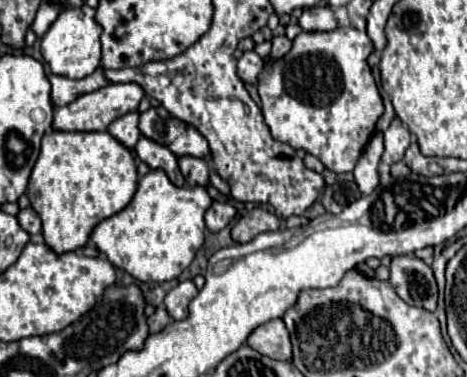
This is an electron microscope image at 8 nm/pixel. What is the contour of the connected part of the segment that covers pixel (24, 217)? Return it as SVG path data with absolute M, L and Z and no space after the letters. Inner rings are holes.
M26 207L26 209L22 209L18 215L18 223L20 223L20 227L26 231L26 233L30 233L30 235L36 235L36 233L40 233L40 229L42 229L42 223L40 223L40 217L38 217L38 213L32 209L32 207Z

